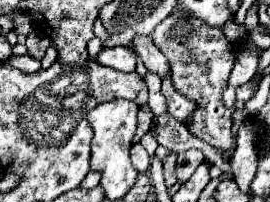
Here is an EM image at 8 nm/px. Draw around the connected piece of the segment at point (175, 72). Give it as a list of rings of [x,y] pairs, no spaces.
[[[167,17],[161,25],[157,25],[155,31],[151,33],[151,37],[157,43],[157,47],[161,49],[161,53],[165,53],[165,57],[169,59],[173,87],[179,93],[197,101],[197,105],[199,105],[199,109],[191,117],[189,131],[193,135],[197,135],[199,139],[203,139],[205,143],[219,147],[221,151],[235,149],[235,143],[231,137],[231,111],[223,107],[221,95],[227,87],[227,79],[229,79],[229,73],[231,73],[235,57],[237,57],[237,47],[227,41],[227,37],[223,35],[221,29],[213,29],[209,25],[197,25],[197,29],[193,29],[193,37],[189,37],[189,41],[173,41],[173,39],[165,37],[165,33],[169,33],[169,21],[173,21],[173,19]]]

